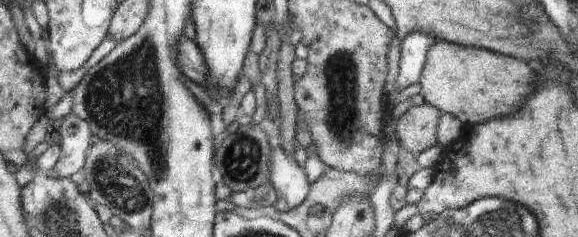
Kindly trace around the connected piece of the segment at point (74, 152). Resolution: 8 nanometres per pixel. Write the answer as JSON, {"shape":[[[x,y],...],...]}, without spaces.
{"shape":[[[73,112],[56,124],[55,135],[62,137],[59,144],[60,159],[54,169],[47,174],[54,179],[70,179],[85,166],[85,156],[91,147],[93,135],[88,124],[77,118]]]}

